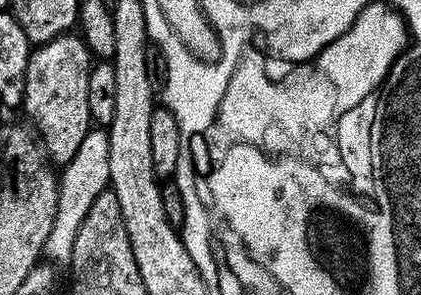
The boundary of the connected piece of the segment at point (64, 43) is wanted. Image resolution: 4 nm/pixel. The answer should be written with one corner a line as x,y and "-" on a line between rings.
76,32
59,34
54,40
39,43
30,56
30,64
26,64
26,92
22,110
28,113
27,121
34,127
48,161
57,167
63,168
67,162
74,160
82,139
93,125
90,100
86,93
93,65
94,56

